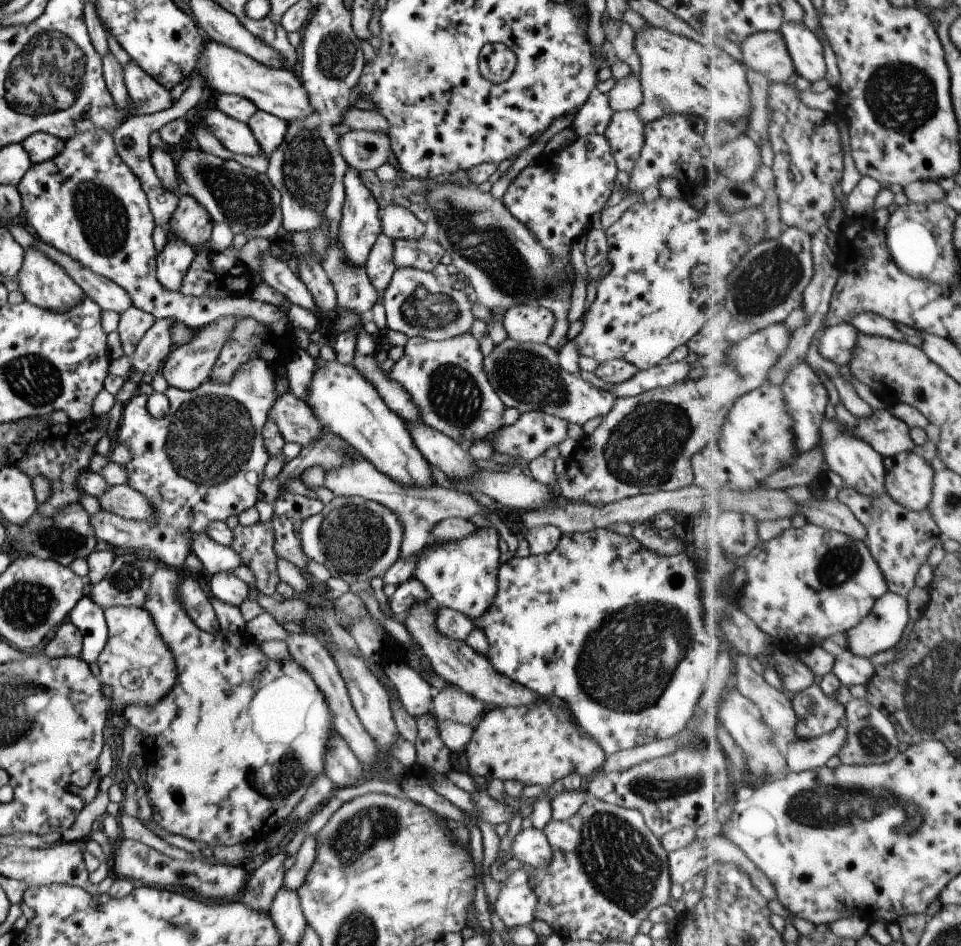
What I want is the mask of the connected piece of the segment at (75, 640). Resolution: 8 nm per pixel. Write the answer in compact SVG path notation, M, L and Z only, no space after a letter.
M66 620L43 643L40 651L50 658L80 657L82 649L82 632Z

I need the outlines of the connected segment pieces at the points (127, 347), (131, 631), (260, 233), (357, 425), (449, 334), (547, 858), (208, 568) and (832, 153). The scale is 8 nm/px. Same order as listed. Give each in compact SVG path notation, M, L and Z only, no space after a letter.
M134 305L129 306L124 312L119 314L117 326L118 336L122 342L122 348L126 356L131 357L136 350L136 346L144 334L152 328L156 319L152 314L148 314Z
M110 606L104 611L108 642L97 658L103 684L112 689L112 705L118 711L128 706L155 707L176 684L176 662L164 644L152 614L144 607Z
M199 147L184 150L178 168L183 180L179 185L180 192L194 196L208 210L214 223L228 224L235 235L244 234L248 241L252 238L280 240L281 194L272 186L267 173L259 173L234 159L224 160L206 154Z
M336 359L326 361L322 368L314 371L305 401L322 426L340 436L376 470L392 478L392 482L398 482L404 488L432 488L436 485L431 466L416 448L405 422L388 408L376 388L354 366L344 366Z
M412 266L396 269L382 298L386 312L386 329L400 331L408 338L422 336L442 341L470 332L475 316L472 314L472 296L453 286L453 280L438 278L433 272Z
M524 828L512 842L511 856L532 868L546 868L552 862L552 848L543 830Z
M192 534L190 550L202 561L205 572L210 574L230 572L242 565L236 550L214 542L207 534Z
M776 83L770 88L769 106L773 108L769 133L775 153L772 166L776 176L776 185L781 200L781 215L786 227L796 227L811 235L816 234L822 226L828 226L830 216L834 214L836 198L836 184L841 184L844 178L844 151L842 146L842 132L836 122L828 119L827 112L810 108L802 102L800 90L794 84Z

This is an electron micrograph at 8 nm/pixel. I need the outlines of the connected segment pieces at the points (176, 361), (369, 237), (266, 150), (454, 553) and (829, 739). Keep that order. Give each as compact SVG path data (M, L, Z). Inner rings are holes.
M235 316L218 318L218 320L202 327L202 330L196 334L196 338L192 338L188 344L175 347L163 362L164 368L162 368L162 374L169 386L178 390L191 391L208 381L212 366L214 366L222 346L230 338L236 322L238 319Z
M348 167L344 175L344 186L346 190L346 200L342 207L342 222L340 222L340 246L348 262L354 266L365 266L371 248L376 239L382 234L382 218L379 217L379 204L372 196L370 188L366 188L366 182L360 180L360 170Z
M262 110L254 112L247 124L256 142L260 144L262 154L267 157L284 142L288 130L288 123L285 120Z
M479 528L462 540L444 541L432 548L422 547L413 576L430 592L437 608L452 608L478 620L492 606L498 592L498 573L501 565L498 549L500 535L494 528Z
M844 723L838 730L826 733L818 738L792 739L785 743L786 756L790 771L806 772L823 769L826 762L834 756L839 756L848 744L850 732Z

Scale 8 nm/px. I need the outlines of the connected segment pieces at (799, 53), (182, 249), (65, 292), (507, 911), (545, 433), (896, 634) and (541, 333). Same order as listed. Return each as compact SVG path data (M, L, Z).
M786 22L781 30L787 39L792 58L795 59L798 74L812 83L828 76L826 50L822 40L802 22Z
M170 230L165 233L166 244L163 250L157 253L156 278L166 290L179 292L184 275L197 251L188 242L170 236Z
M27 250L24 253L24 262L20 272L16 275L18 290L24 294L26 301L54 312L68 312L76 304L80 304L84 298L88 298L86 292L76 284L72 277L54 260L48 260L40 250Z
M522 869L515 870L502 881L494 908L506 929L526 925L535 918L538 898L529 885L529 877Z
M526 412L514 424L500 426L498 432L480 442L492 442L494 452L531 461L565 440L569 425L566 420L543 412Z
M890 591L878 602L872 614L848 632L849 650L868 658L886 652L900 644L910 620L909 598Z
M536 303L510 307L504 314L504 328L507 338L516 342L544 344L554 330L556 316L547 308Z

